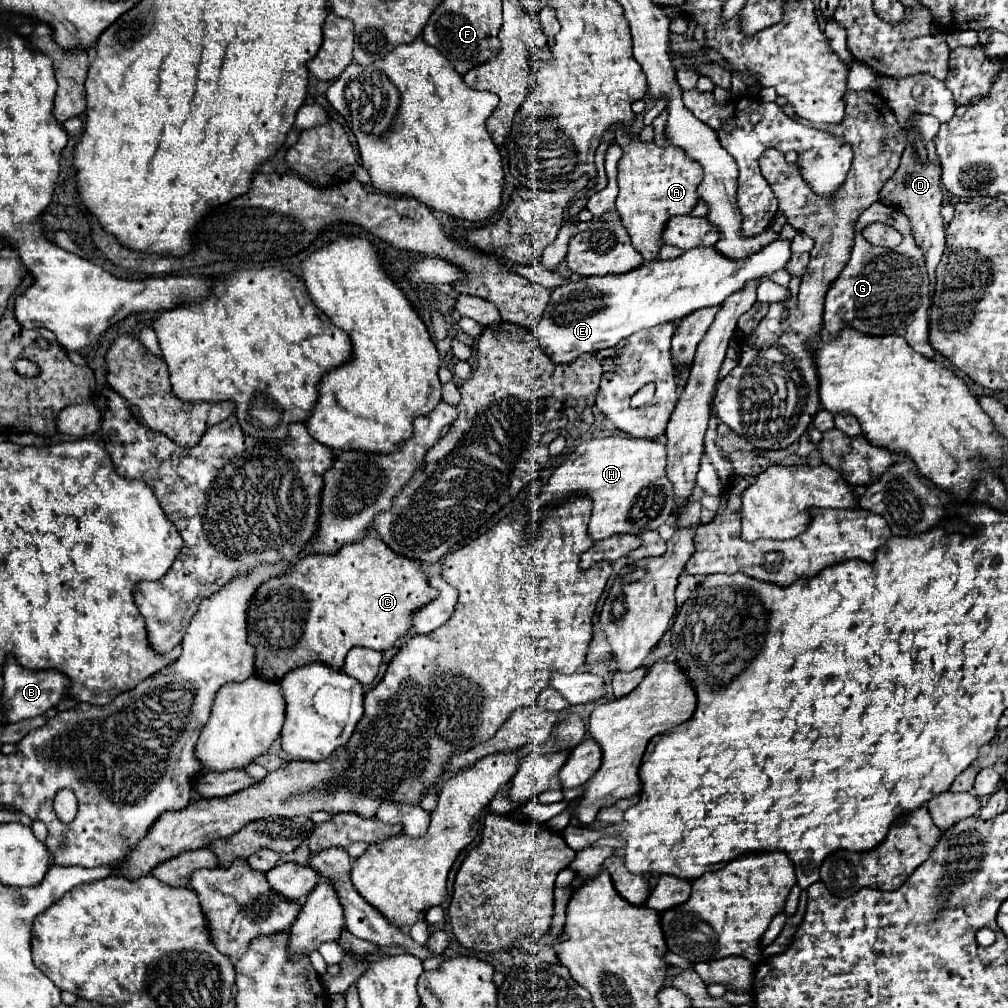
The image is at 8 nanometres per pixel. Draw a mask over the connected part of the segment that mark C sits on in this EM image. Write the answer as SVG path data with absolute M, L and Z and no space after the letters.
M363 538L361 542L343 546L337 554L307 554L299 558L285 576L273 576L255 590L255 598L247 610L247 638L255 648L255 676L279 682L287 672L321 662L333 670L341 670L351 648L363 646L385 652L395 646L411 628L411 614L427 606L437 596L421 570L421 562L397 556L379 538Z

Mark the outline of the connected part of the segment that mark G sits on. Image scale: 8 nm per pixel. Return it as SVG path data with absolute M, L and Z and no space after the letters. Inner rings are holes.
M875 202L861 214L861 218L855 224L855 232L857 232L857 238L855 238L855 246L853 246L853 252L851 252L851 260L843 268L839 278L831 284L831 288L829 288L827 296L825 296L825 316L823 316L825 318L825 322L823 322L825 330L829 332L831 338L835 338L843 330L843 326L849 326L849 328L853 328L853 330L857 330L861 334L869 334L869 336L889 336L889 334L903 336L915 352L919 352L925 358L933 358L935 350L933 350L933 346L927 340L929 276L927 276L927 270L925 270L925 258L921 254L921 248L917 246L917 242L913 238L913 232L909 230L909 220L905 218L905 214L901 214L893 206L885 206L881 202ZM875 222L883 222L883 224L889 224L895 230L899 230L901 236L903 236L903 242L897 248L871 246L861 236L861 230L865 226L869 226L869 224L875 224Z

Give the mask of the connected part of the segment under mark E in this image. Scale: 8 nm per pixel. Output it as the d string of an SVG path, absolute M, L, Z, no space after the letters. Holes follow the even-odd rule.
M775 240L747 260L729 260L715 248L693 248L675 260L643 262L637 270L619 276L573 276L551 294L551 302L535 326L537 346L555 364L569 364L585 352L617 346L631 334L663 322L675 322L687 314L721 304L729 294L743 288L747 280L769 276L791 258L789 240ZM583 298L601 298L599 306L585 306Z

